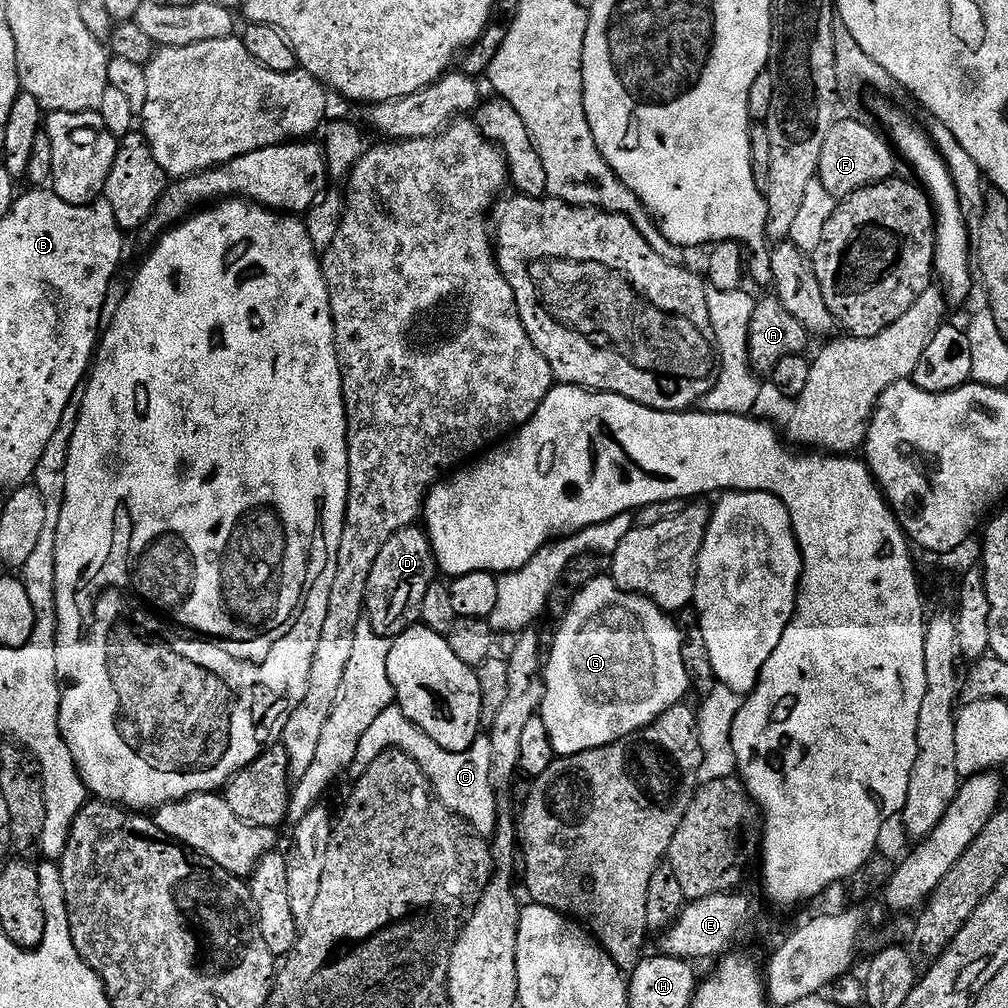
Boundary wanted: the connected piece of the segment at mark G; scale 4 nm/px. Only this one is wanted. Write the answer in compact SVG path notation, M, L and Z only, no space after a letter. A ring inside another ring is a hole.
M597 578L589 582L586 587L579 589L575 593L572 605L568 608L568 613L564 616L564 621L560 624L560 629L556 632L556 641L552 644L552 653L547 653L546 667L542 672L542 683L544 686L544 700L540 704L538 715L544 720L546 732L552 743L553 750L557 757L573 756L582 754L586 750L594 750L602 745L612 744L616 740L630 738L635 732L640 732L643 728L651 726L660 717L661 710L672 708L685 699L688 692L690 679L686 672L684 662L682 662L682 642L681 630L676 629L676 624L669 613L657 608L653 600L646 596L638 596L635 592L623 592L611 578ZM628 700L644 700L648 708L628 708Z

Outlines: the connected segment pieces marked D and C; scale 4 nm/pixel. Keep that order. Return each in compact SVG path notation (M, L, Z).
M413 526L398 530L374 562L368 575L368 585L364 595L366 621L380 636L395 638L405 628L415 625L420 617L420 607L427 588L437 579L438 565L428 543L428 533L423 527Z
M387 710L378 714L378 718L374 718L373 724L366 730L363 739L368 742L376 740L377 749L398 748L410 758L414 758L414 762L418 762L418 766L432 783L433 792L451 812L459 813L468 820L478 835L485 838L496 835L498 793L492 784L492 755L487 735L477 736L476 741L466 752L442 750L442 746L438 746L438 742L434 742L430 734L414 726L414 722L410 722L410 718L406 718L404 712Z

